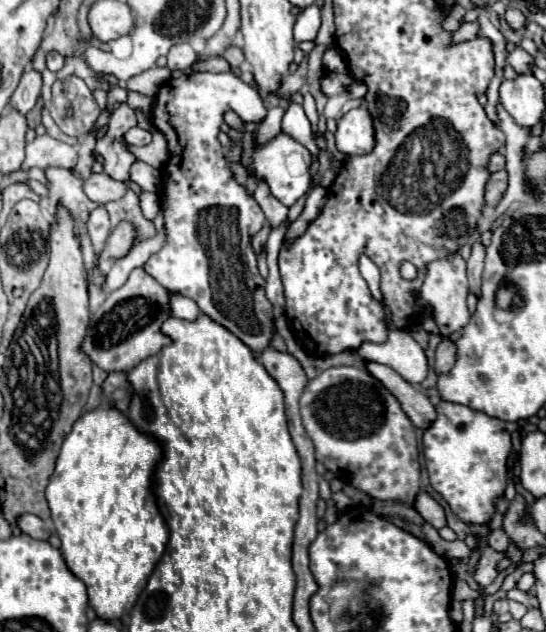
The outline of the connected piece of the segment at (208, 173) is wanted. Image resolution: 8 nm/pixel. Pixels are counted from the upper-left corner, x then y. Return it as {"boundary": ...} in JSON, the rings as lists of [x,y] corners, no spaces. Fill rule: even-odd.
{"boundary":[[[233,71],[183,73],[165,81],[165,85],[157,91],[151,109],[151,123],[165,135],[169,149],[169,159],[161,169],[161,209],[165,217],[167,239],[161,251],[149,257],[149,261],[145,263],[145,271],[171,293],[181,293],[193,299],[205,315],[227,327],[247,347],[251,347],[255,355],[259,355],[261,347],[265,347],[265,343],[271,343],[273,335],[273,307],[265,297],[265,279],[261,279],[257,271],[257,257],[251,247],[251,237],[263,227],[265,215],[257,201],[245,193],[245,187],[233,179],[233,173],[229,171],[223,157],[217,133],[219,125],[223,123],[223,113],[227,109],[233,109],[247,123],[257,123],[267,115],[267,109],[257,89],[243,83]]]}

